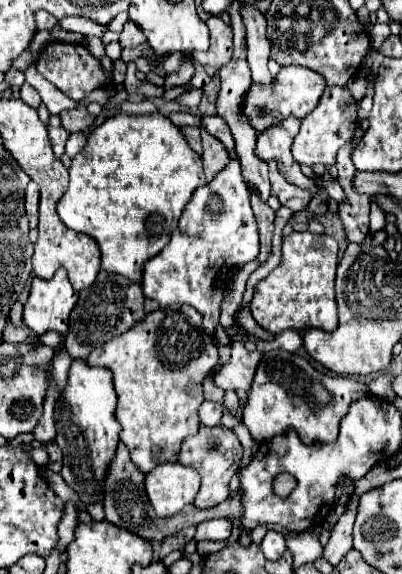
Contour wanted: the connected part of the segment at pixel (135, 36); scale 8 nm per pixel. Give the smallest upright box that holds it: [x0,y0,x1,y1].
[119,21,145,47]

